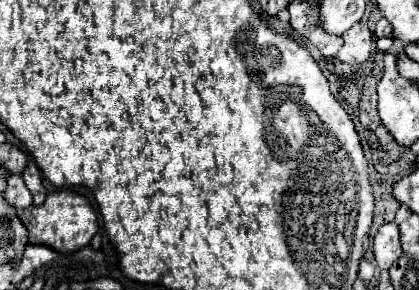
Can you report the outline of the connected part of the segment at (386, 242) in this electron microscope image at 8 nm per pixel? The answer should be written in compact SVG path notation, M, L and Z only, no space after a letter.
M395 222L383 224L373 240L373 252L377 266L381 270L391 268L391 264L401 256L401 242L399 242L399 228Z

